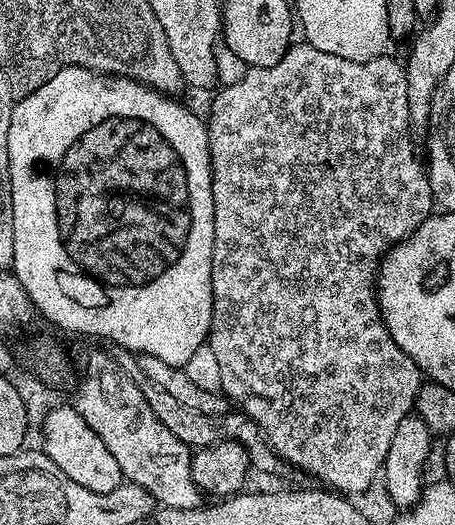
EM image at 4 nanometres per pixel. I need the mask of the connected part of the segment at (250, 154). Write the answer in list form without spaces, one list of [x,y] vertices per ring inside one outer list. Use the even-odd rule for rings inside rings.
[[[306,41],[296,42],[277,61],[277,65],[272,67],[248,67],[245,77],[233,85],[223,87],[214,92],[215,100],[211,103],[211,116],[206,116],[207,132],[209,133],[209,149],[211,150],[211,184],[213,185],[213,273],[211,274],[211,284],[213,285],[213,317],[211,318],[211,333],[209,336],[209,346],[213,349],[213,354],[217,356],[217,362],[221,369],[221,391],[224,396],[243,414],[249,416],[261,429],[263,438],[281,458],[288,464],[296,463],[307,475],[312,475],[315,479],[320,479],[324,488],[330,489],[344,497],[356,497],[362,491],[367,491],[371,487],[371,482],[380,478],[383,470],[383,459],[389,453],[389,445],[393,445],[393,433],[397,433],[397,425],[406,415],[412,414],[415,398],[419,396],[421,386],[421,372],[419,366],[393,341],[389,329],[379,312],[379,297],[377,294],[377,272],[379,262],[384,255],[401,242],[405,237],[417,229],[433,213],[436,206],[435,195],[431,192],[431,182],[427,179],[427,168],[424,160],[419,159],[415,152],[413,132],[411,130],[411,118],[409,117],[409,97],[407,96],[407,72],[404,64],[395,60],[391,55],[379,56],[375,60],[351,61],[344,57],[337,57],[332,53],[323,53],[315,49],[313,45]]]

